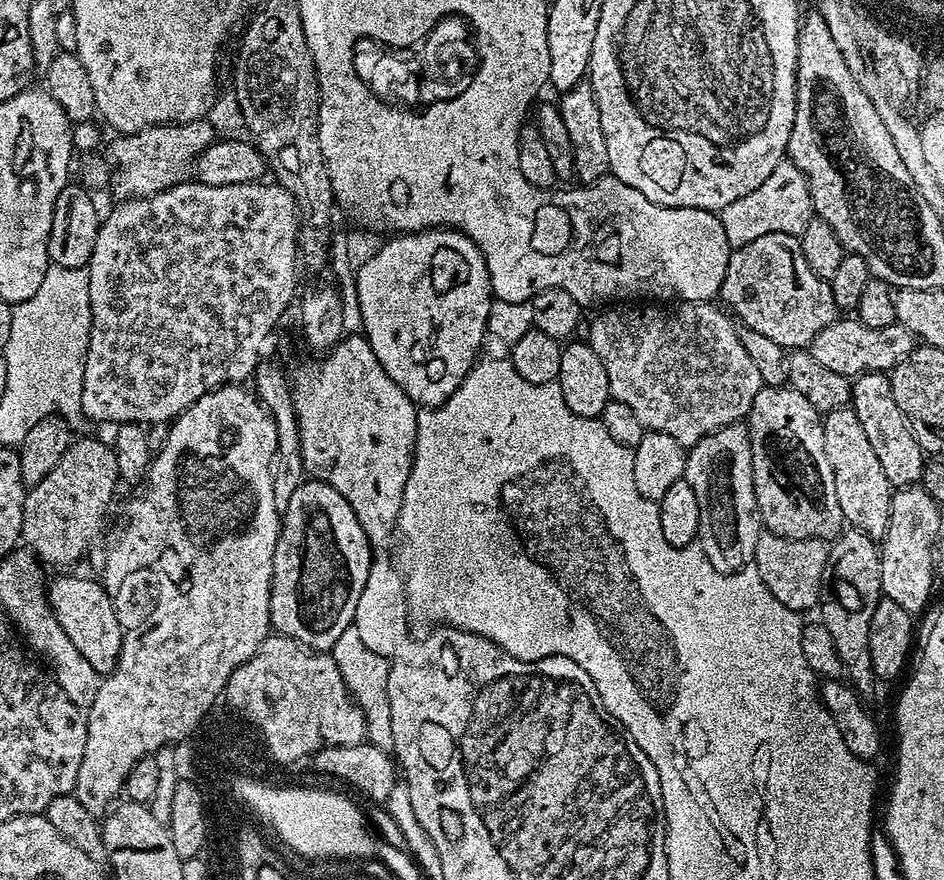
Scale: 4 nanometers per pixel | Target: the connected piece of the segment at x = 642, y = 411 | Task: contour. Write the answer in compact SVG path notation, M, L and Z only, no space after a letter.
M712 302L608 306L591 317L590 334L586 339L594 354L602 358L602 366L606 366L612 399L626 402L647 431L670 434L674 442L685 446L697 444L719 428L743 421L752 408L754 394L758 394L762 386L758 366L754 366L754 358L746 354L737 325L716 306Z

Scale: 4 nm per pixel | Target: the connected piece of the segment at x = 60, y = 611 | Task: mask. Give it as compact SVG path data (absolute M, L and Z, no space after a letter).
M84 576L58 577L53 584L51 581L47 585L48 605L52 607L66 638L78 646L78 654L82 654L96 672L107 674L116 669L120 660L125 625L116 613L113 593L99 579L96 580L87 580Z

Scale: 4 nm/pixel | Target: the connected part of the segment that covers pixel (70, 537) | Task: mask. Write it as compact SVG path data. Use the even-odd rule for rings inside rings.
M73 439L72 444L62 454L58 466L42 478L42 482L31 485L27 489L24 498L24 517L22 518L22 530L20 535L23 543L41 561L50 564L72 564L80 560L88 552L92 539L100 532L104 524L104 515L112 504L112 495L116 492L116 482L121 479L118 458L115 456L113 445L104 440L80 440Z

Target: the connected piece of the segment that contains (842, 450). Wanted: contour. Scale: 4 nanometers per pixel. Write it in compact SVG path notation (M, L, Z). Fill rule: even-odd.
M851 406L835 408L823 417L823 422L826 458L830 458L830 470L834 470L834 494L838 494L838 506L842 506L845 521L855 531L865 532L872 540L883 541L890 522L894 489L890 478L886 478L877 456L874 455L874 449L870 446L870 438L866 438L865 432L862 431L862 422L858 422L858 414Z

